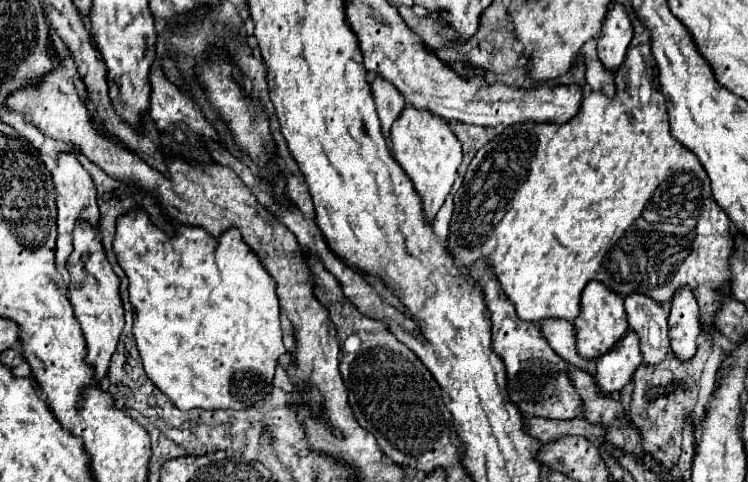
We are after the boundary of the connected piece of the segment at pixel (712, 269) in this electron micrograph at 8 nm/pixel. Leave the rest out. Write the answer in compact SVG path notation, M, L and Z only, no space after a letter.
M634 47L628 51L624 65L616 71L616 87L618 87L616 99L608 99L602 93L590 93L584 97L578 117L574 117L572 121L568 121L564 125L526 121L520 125L506 127L488 145L484 145L476 153L472 163L468 165L462 187L454 195L454 213L450 219L450 235L446 239L448 251L450 251L452 259L456 259L460 263L460 267L464 267L464 269L470 269L470 265L476 261L484 261L494 271L504 295L514 303L516 313L522 315L524 321L530 321L530 323L540 323L546 319L574 321L580 315L580 295L582 295L586 283L590 279L598 279L598 281L610 285L610 289L614 289L622 297L632 291L640 291L640 293L648 293L648 297L656 299L660 303L670 301L674 289L678 289L680 285L690 285L694 291L696 289L700 291L698 303L700 303L700 311L702 311L700 319L704 323L704 329L708 329L714 323L712 317L714 317L718 303L722 299L718 291L724 291L726 283L730 281L730 271L728 271L728 257L732 251L730 219L724 213L724 209L714 201L712 189L710 189L710 179L708 179L704 167L700 165L698 157L670 135L670 123L668 123L668 113L664 107L664 95L660 91L654 91L650 105L642 105L642 101L638 97L640 79L642 79L642 71L638 69L638 47Z

